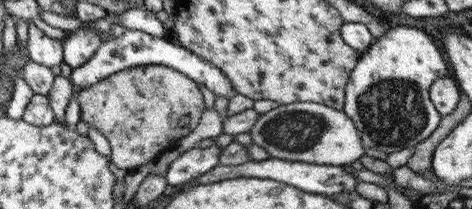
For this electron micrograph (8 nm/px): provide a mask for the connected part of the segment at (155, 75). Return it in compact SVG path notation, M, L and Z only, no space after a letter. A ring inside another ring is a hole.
M161 64L132 66L111 74L108 78L82 89L78 93L78 104L80 104L80 120L96 128L108 139L111 146L109 160L112 160L116 168L128 172L154 160L160 152L170 146L171 140L178 140L190 134L206 110L202 93L194 80L178 70ZM182 116L188 116L190 121L185 126L178 126L178 120Z

